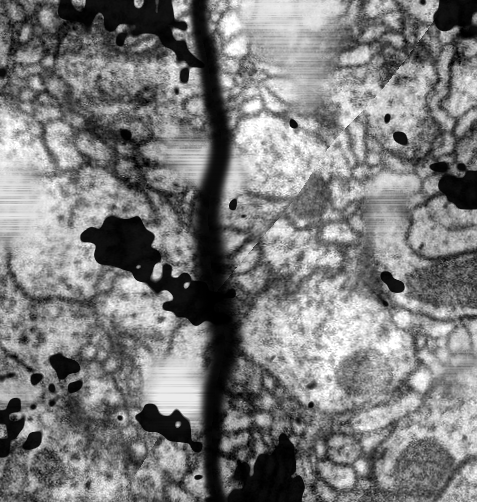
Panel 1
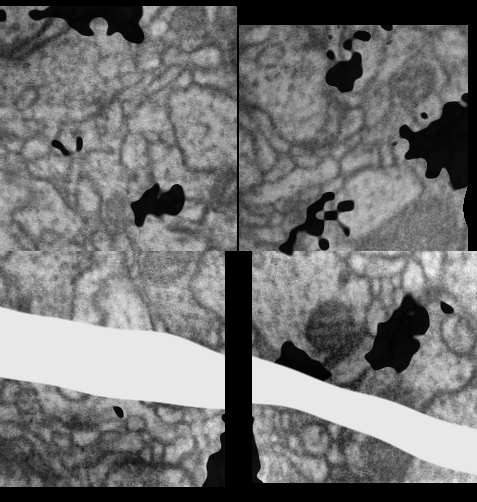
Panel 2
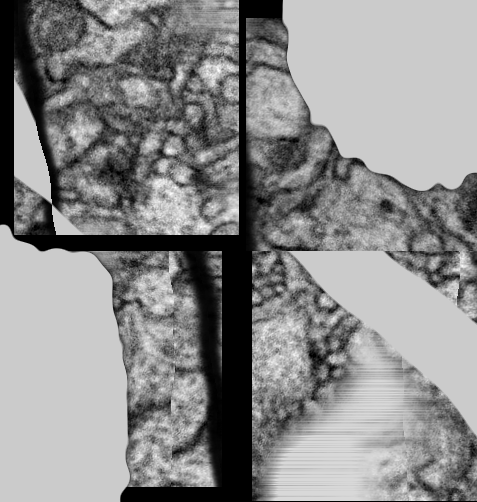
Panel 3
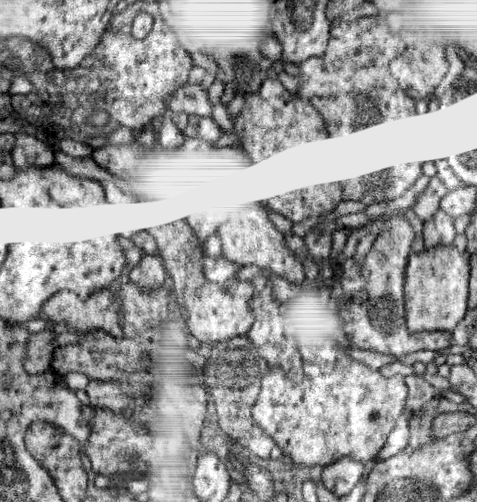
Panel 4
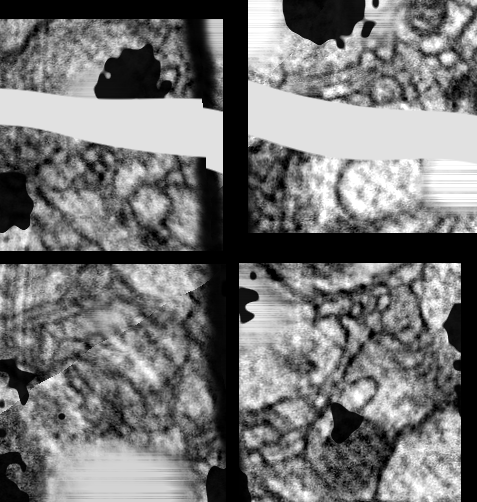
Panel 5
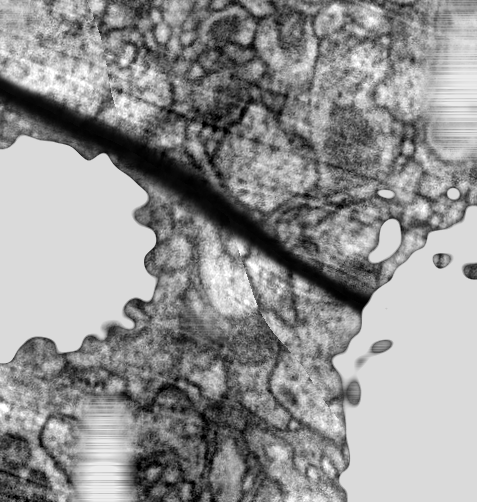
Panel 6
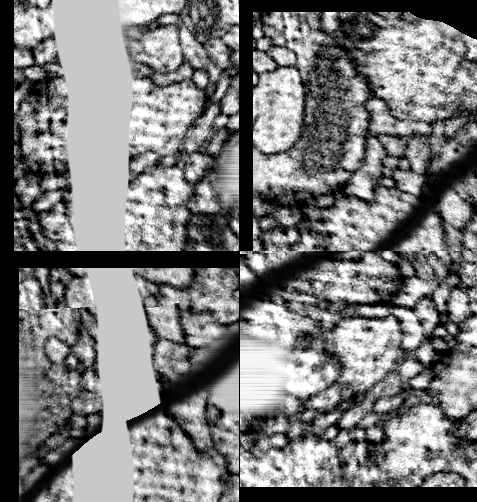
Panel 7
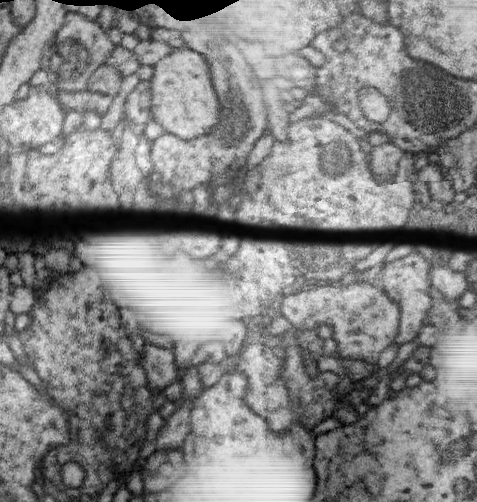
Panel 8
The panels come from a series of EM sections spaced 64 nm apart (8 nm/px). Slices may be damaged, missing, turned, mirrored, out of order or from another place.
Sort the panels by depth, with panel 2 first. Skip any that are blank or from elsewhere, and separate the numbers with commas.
2, 1, 7, 8, 5, 3, 4, 6

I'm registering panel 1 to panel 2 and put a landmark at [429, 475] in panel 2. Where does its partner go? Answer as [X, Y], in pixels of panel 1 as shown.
[462, 498]

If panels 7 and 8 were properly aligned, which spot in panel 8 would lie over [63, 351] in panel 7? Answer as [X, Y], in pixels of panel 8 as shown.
[114, 344]

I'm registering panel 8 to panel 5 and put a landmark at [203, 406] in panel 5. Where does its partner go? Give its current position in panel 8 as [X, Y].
[419, 261]

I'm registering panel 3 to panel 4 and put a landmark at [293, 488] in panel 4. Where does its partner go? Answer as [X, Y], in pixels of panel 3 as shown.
[197, 18]

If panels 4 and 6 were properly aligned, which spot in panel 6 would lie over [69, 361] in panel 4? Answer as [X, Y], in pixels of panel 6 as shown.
[87, 356]

